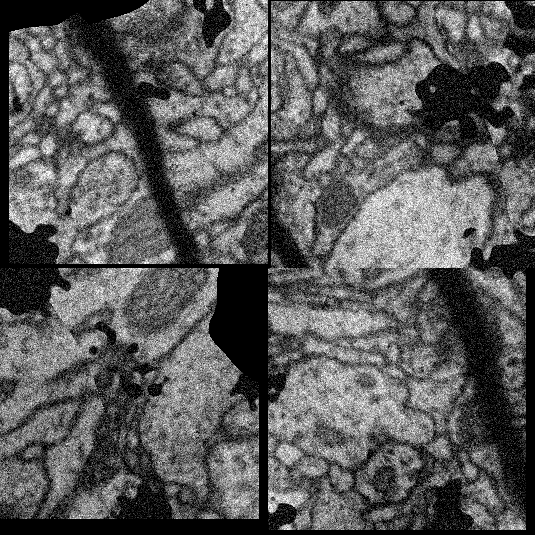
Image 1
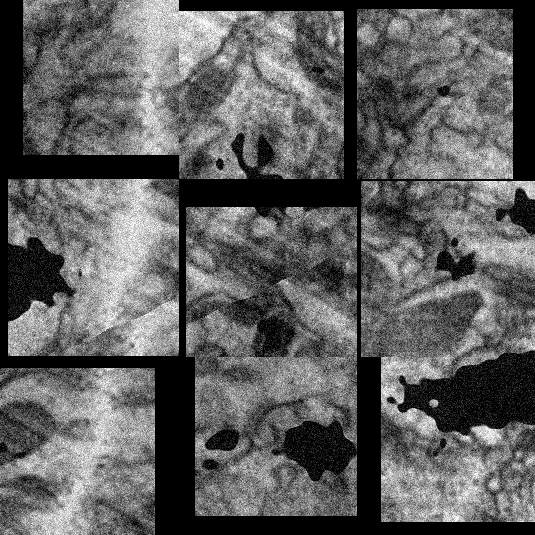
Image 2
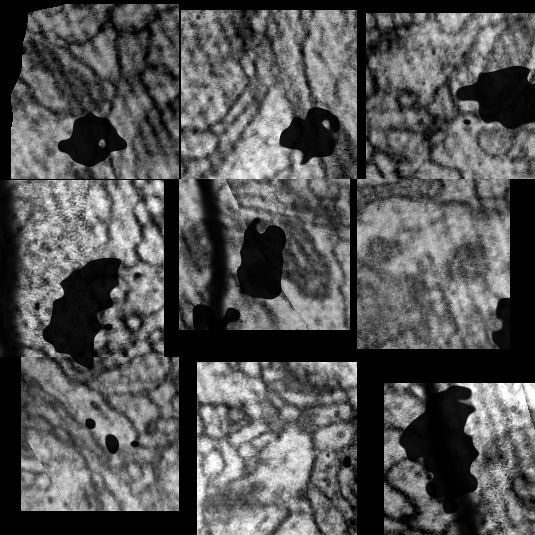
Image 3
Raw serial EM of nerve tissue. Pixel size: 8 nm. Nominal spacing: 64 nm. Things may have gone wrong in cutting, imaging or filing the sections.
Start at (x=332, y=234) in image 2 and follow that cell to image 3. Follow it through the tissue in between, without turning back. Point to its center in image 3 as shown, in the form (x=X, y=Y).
(x=321, y=187)

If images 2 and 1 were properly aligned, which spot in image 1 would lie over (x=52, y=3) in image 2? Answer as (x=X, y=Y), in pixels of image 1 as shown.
(x=531, y=176)

